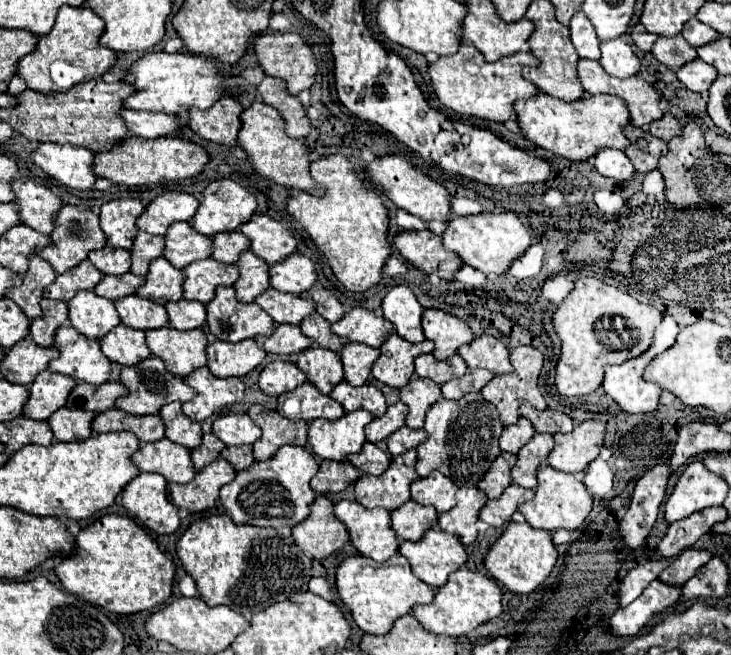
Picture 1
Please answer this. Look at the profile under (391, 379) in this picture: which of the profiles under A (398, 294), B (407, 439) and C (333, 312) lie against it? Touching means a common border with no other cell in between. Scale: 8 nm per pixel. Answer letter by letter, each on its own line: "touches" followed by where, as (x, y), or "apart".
A: touches (407, 340)
B: apart
C: apart

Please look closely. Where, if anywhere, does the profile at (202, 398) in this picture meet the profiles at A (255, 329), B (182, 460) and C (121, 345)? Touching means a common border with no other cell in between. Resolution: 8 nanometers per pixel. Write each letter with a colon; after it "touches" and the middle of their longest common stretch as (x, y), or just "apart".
A: apart
B: apart
C: apart

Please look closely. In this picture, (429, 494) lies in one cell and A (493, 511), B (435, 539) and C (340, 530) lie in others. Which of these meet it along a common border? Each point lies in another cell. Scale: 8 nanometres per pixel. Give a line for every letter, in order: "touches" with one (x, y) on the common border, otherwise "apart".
A: apart
B: apart
C: apart

